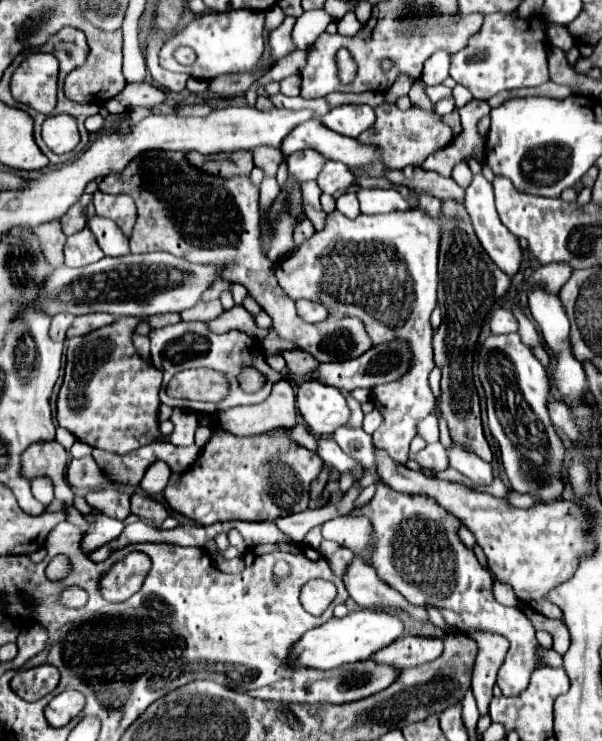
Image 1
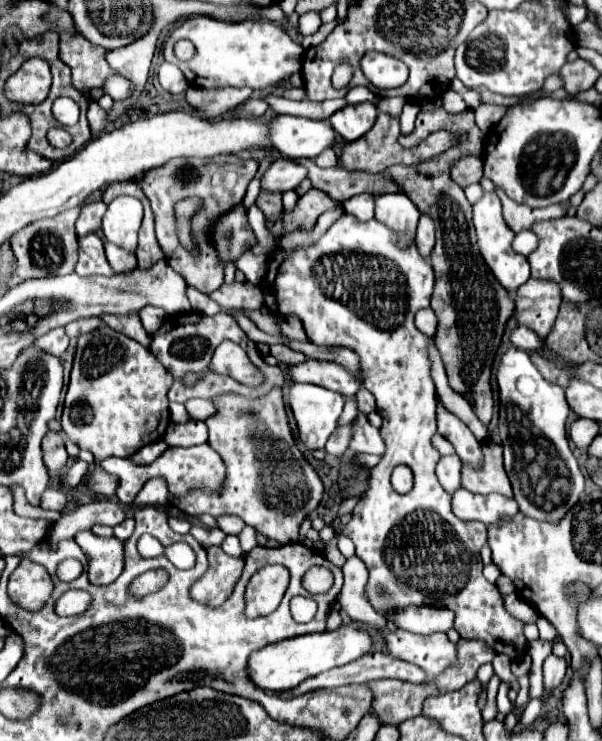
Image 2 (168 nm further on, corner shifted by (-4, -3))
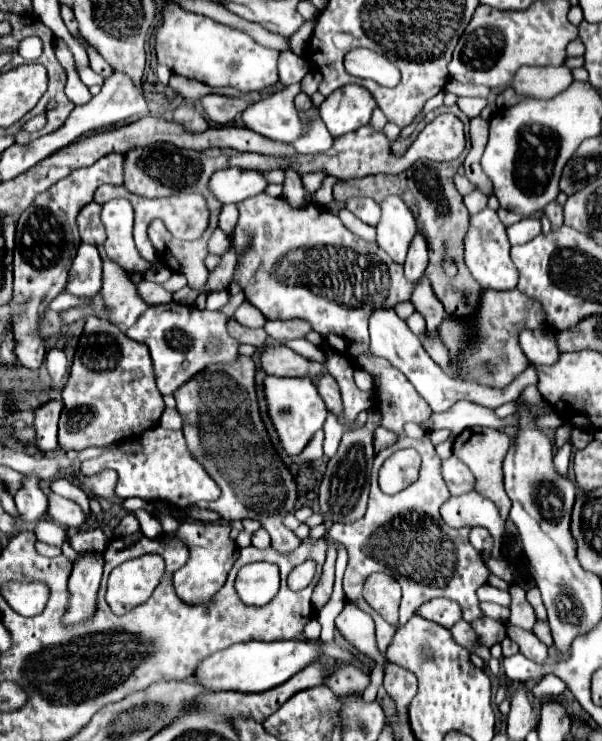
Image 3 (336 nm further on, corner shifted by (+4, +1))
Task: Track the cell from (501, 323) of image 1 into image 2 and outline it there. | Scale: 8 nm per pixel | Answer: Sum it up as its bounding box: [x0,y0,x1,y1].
[511,326,543,352]

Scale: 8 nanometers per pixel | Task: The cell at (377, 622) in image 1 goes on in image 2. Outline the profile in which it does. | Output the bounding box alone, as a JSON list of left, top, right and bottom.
[249,624,373,692]

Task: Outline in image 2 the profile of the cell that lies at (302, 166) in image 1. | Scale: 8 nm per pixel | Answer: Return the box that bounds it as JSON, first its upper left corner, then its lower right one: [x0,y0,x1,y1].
[261,158,307,190]

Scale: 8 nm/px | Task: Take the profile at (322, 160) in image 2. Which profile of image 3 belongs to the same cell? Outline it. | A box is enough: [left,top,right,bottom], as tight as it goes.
[291,116,333,154]

